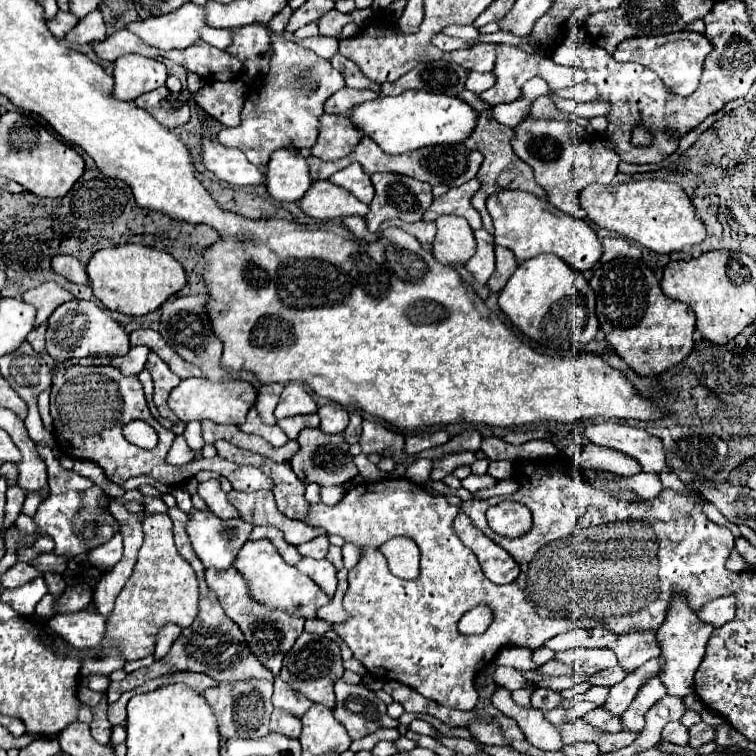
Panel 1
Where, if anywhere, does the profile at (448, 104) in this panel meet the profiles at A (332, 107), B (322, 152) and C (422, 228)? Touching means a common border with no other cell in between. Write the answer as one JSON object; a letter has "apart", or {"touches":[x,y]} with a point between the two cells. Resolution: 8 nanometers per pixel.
{"A":{"touches":[361,103]},"B":{"touches":[354,125]},"C":"apart"}

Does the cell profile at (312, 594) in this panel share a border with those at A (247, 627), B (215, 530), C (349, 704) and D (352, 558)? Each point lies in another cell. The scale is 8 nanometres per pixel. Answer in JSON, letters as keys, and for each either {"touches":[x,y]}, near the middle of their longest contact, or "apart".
{"A":{"touches":[260,601]},"B":{"touches":[239,552]},"C":"apart","D":"apart"}

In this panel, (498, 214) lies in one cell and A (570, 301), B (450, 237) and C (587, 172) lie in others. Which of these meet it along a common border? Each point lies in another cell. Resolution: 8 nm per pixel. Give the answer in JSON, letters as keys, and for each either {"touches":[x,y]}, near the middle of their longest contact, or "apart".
{"A":{"touches":[555,255]},"B":"apart","C":{"touches":[563,211]}}

